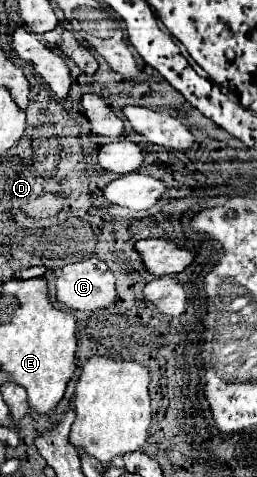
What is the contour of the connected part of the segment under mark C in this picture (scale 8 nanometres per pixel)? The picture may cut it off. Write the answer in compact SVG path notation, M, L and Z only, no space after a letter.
M96 257L62 267L56 279L56 299L70 311L96 311L116 299L114 275Z

